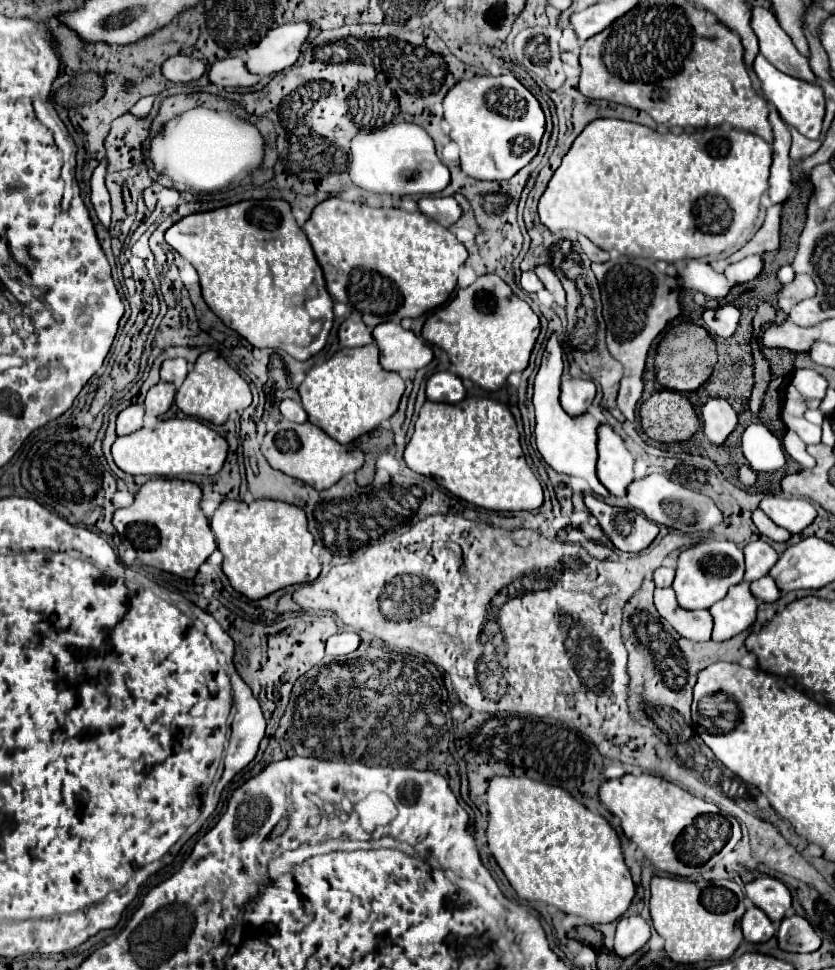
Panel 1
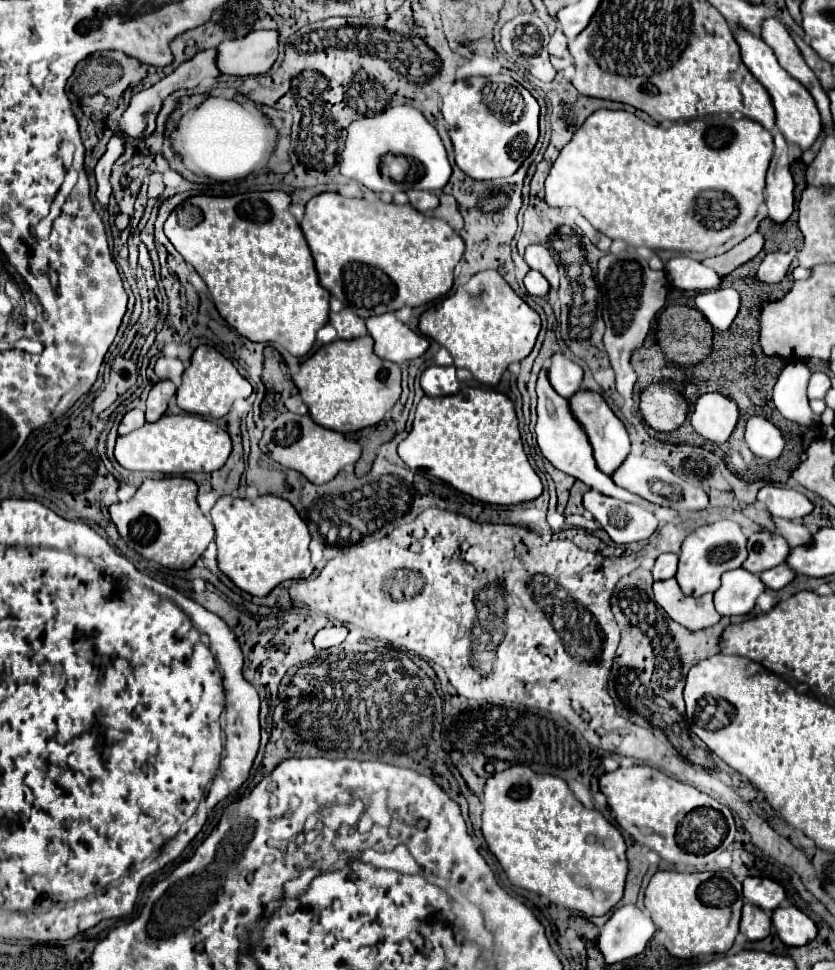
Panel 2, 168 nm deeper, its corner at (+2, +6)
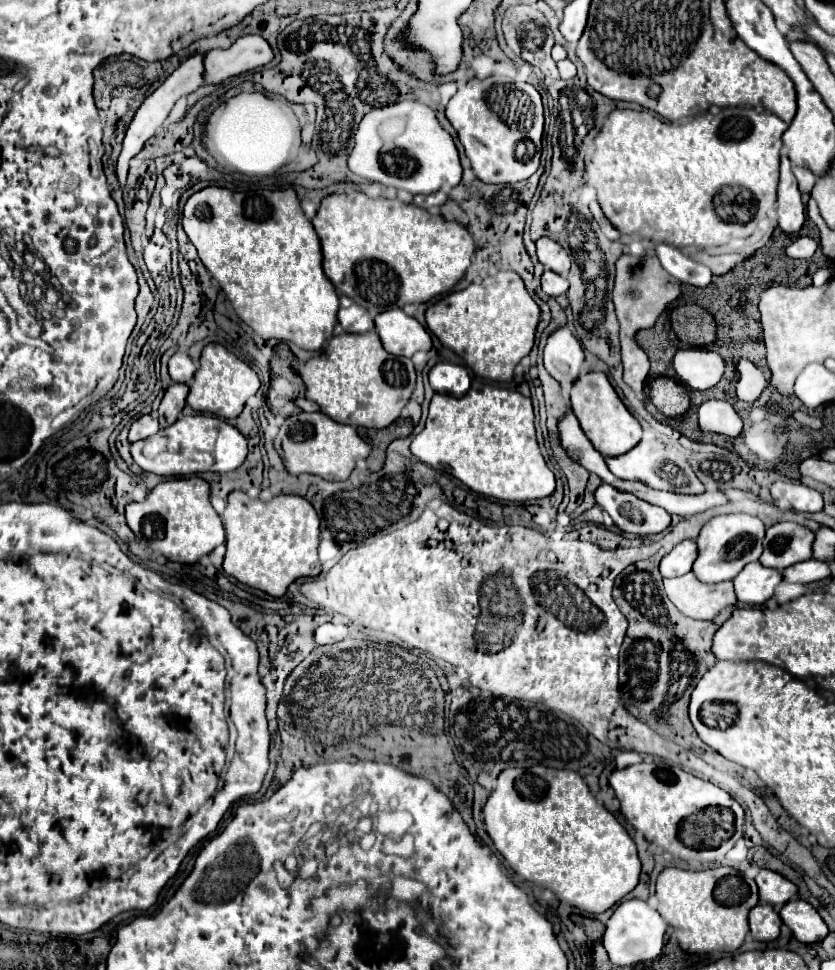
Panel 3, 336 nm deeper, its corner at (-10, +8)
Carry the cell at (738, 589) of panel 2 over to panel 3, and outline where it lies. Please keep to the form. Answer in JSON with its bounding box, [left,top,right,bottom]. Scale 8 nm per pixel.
[732,562,782,606]

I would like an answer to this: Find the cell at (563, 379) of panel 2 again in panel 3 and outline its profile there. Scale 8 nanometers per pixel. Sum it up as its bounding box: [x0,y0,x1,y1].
[544,326,584,386]

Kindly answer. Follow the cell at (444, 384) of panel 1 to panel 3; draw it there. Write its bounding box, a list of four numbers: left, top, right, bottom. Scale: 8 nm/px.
[428,362,470,396]

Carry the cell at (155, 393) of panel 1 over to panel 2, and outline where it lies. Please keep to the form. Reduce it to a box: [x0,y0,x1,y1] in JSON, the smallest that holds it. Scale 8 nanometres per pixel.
[146,380,176,422]

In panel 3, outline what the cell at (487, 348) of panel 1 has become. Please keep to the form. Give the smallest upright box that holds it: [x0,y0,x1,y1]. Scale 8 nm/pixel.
[426,270,542,382]

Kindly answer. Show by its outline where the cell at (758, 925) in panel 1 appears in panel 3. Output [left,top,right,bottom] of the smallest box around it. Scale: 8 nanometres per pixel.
[750,904,782,942]

